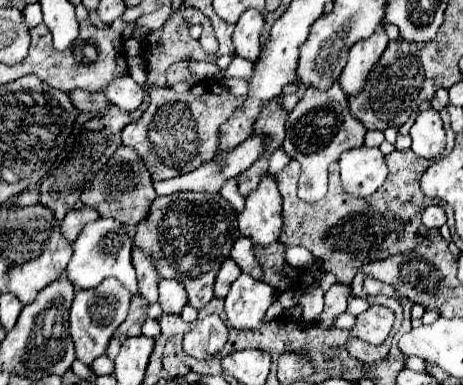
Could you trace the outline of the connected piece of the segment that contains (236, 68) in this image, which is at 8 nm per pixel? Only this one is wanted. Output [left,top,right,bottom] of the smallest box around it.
[222,55,254,79]

